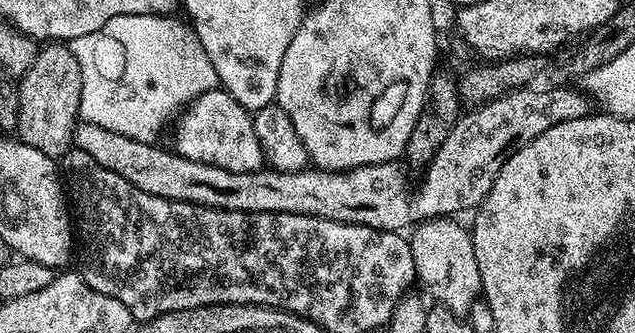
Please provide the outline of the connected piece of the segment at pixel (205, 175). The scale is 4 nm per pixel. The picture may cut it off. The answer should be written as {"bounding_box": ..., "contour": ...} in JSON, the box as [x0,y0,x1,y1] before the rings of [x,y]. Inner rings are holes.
{"bounding_box":[73,85,592,232],"contour":[[[568,85],[548,91],[522,89],[510,91],[498,99],[489,100],[460,114],[458,121],[449,129],[449,137],[441,141],[441,149],[426,164],[427,176],[416,191],[407,188],[407,179],[398,166],[398,162],[365,164],[363,167],[347,171],[328,171],[320,169],[304,169],[301,171],[276,171],[260,169],[249,173],[233,173],[229,169],[221,169],[217,165],[205,165],[201,161],[189,161],[184,155],[174,150],[166,151],[163,147],[155,147],[154,142],[142,143],[136,139],[125,137],[121,133],[113,133],[109,129],[101,129],[101,125],[80,122],[73,131],[74,146],[80,147],[98,167],[105,167],[125,177],[137,189],[153,193],[157,197],[165,197],[173,201],[196,203],[202,207],[216,207],[226,211],[268,211],[269,213],[297,213],[325,217],[329,221],[356,223],[382,231],[402,232],[403,227],[410,228],[425,219],[440,217],[455,217],[458,211],[470,212],[478,208],[484,197],[489,193],[497,173],[501,173],[501,165],[517,153],[529,141],[541,137],[545,129],[553,129],[553,125],[561,125],[561,121],[573,121],[585,117],[592,110],[592,100],[582,90],[574,91],[575,87]]]}

